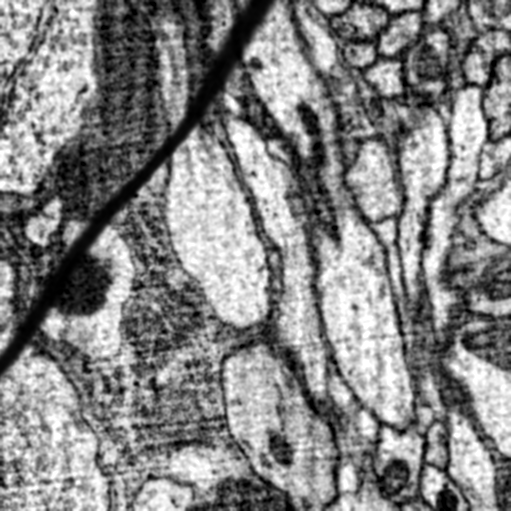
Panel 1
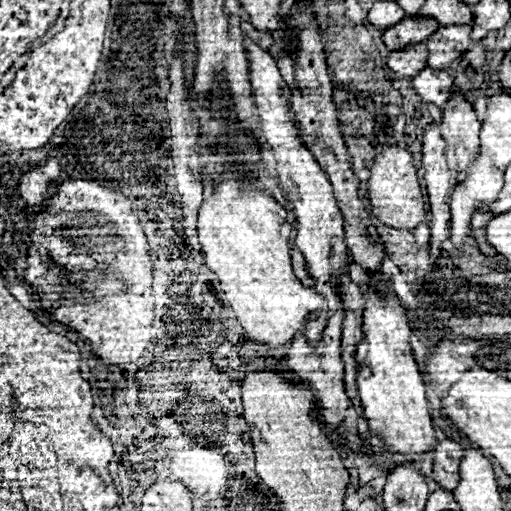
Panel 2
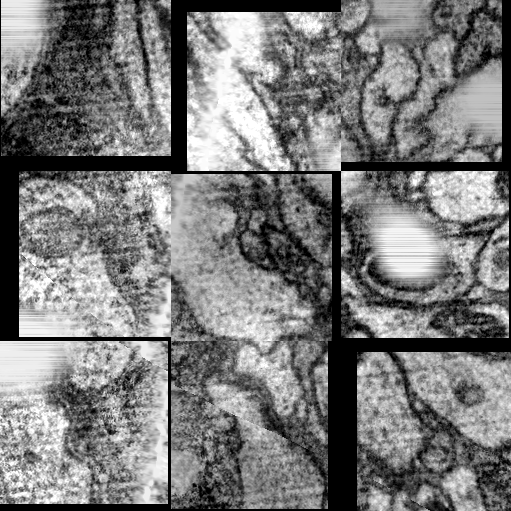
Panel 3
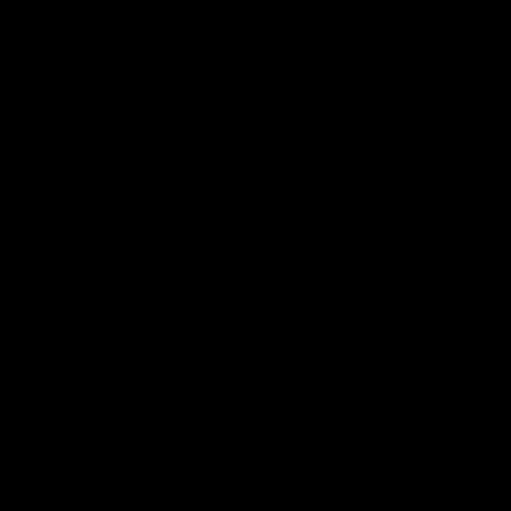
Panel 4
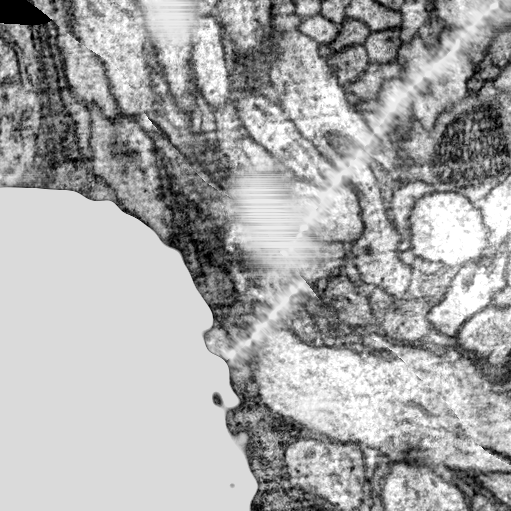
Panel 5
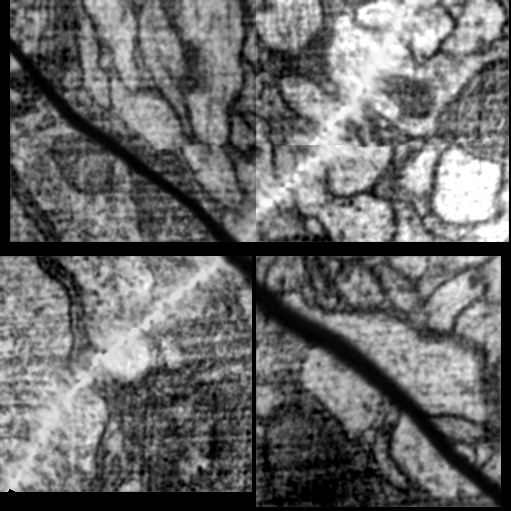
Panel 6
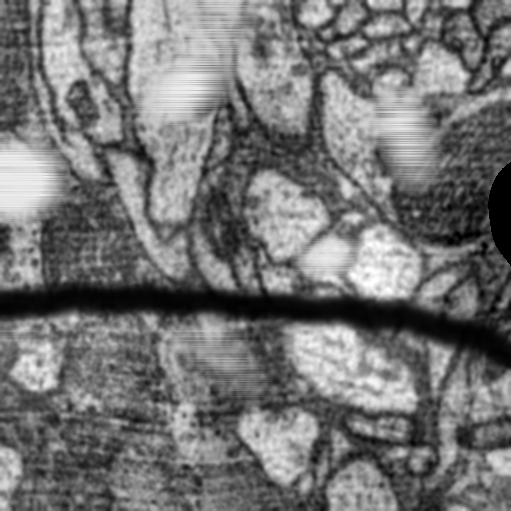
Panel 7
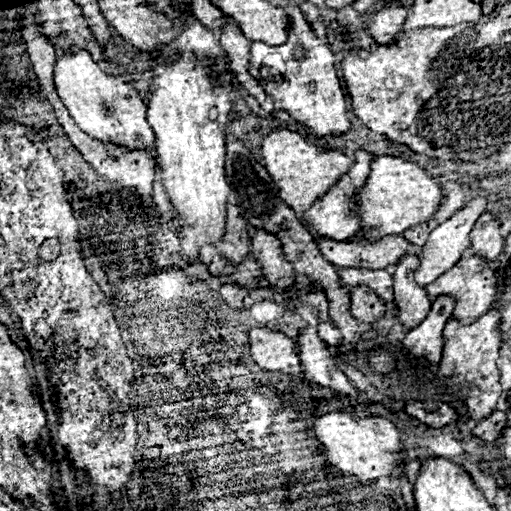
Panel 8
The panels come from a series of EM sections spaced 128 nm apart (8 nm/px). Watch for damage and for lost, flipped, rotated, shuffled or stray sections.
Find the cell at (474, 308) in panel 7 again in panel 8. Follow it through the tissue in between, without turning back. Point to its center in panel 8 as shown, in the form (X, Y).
(486, 241)

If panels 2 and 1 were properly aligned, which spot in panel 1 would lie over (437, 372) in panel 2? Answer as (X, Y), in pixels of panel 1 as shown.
(422, 356)

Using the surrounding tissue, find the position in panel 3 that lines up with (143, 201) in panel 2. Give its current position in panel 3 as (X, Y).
(115, 203)

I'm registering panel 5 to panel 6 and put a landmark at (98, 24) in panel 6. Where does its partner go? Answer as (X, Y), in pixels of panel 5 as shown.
(84, 119)

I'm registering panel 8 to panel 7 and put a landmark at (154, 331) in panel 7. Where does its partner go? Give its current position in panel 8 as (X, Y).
(207, 360)

